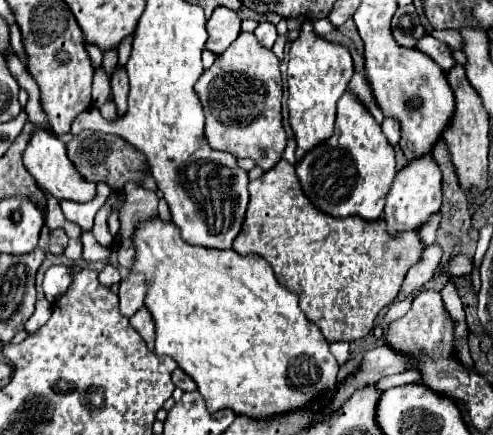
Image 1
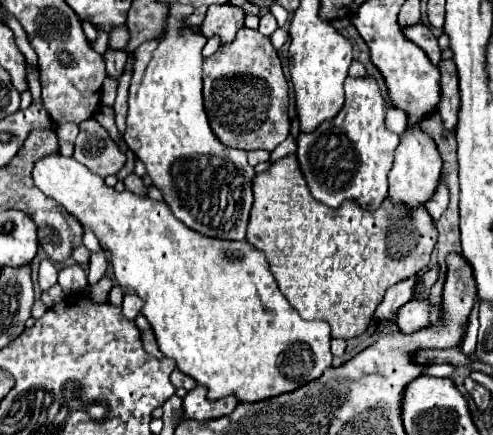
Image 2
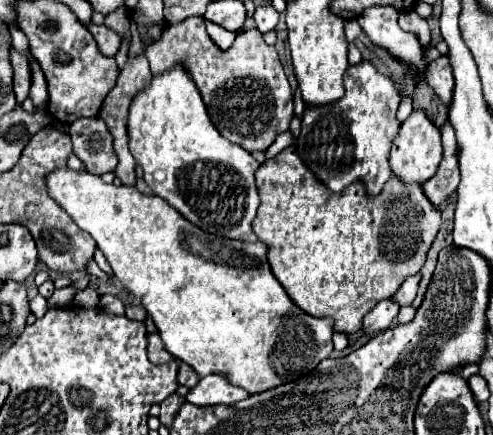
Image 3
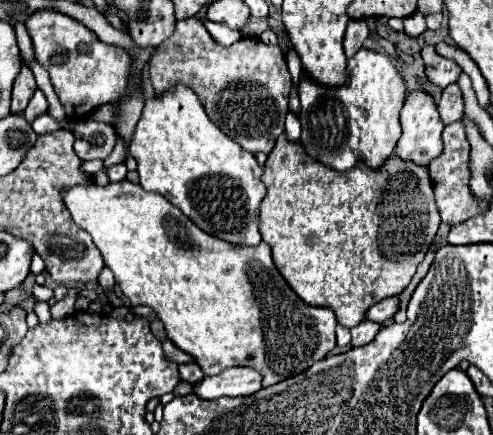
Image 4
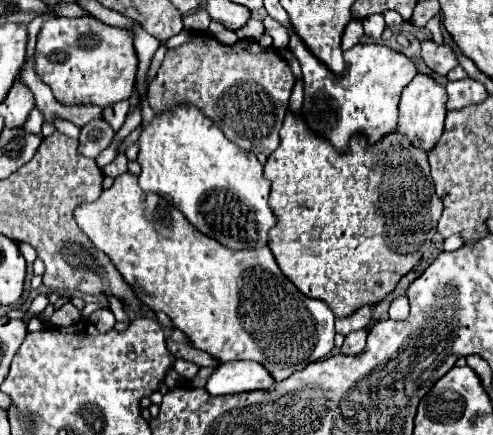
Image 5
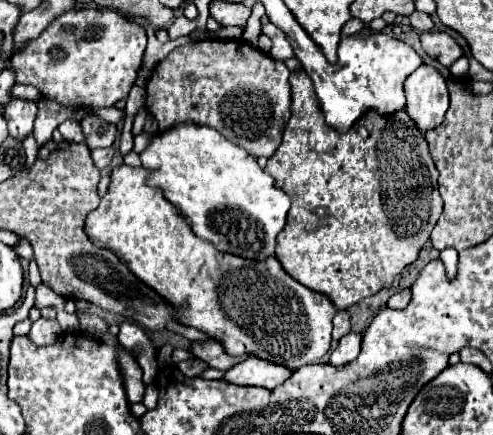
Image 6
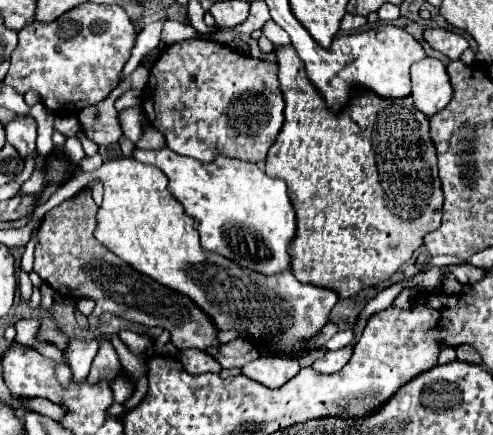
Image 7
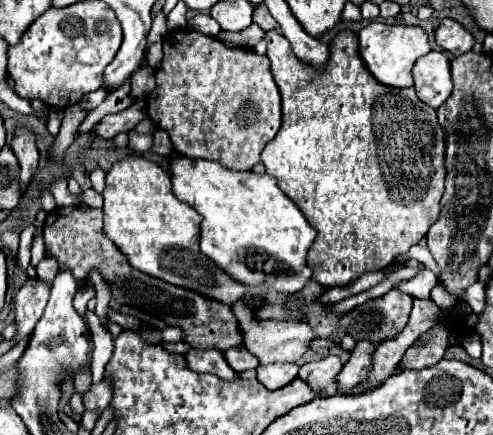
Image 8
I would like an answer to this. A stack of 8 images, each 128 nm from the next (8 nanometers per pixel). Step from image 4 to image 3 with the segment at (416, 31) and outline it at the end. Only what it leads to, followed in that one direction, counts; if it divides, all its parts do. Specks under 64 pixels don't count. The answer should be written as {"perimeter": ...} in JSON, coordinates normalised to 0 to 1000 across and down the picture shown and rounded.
{"perimeter":[[[755,14],[746,18],[746,28],[738,28],[738,37],[726,41],[726,51],[759,101],[791,115],[828,152],[856,166],[860,143],[848,83],[819,74],[807,60],[807,41],[809,28],[795,14]]]}

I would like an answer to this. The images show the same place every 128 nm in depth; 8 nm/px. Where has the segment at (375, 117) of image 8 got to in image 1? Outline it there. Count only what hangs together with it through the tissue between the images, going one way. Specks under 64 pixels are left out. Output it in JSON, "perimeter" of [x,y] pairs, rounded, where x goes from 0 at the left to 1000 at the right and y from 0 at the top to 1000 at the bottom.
{"perimeter":[[[576,363],[531,409],[507,423],[507,469],[495,506],[495,524],[471,566],[487,584],[527,584],[552,611],[560,644],[609,685],[609,708],[637,740],[665,786],[726,782],[738,777],[755,754],[775,708],[783,708],[811,667],[815,644],[832,611],[840,611],[860,579],[860,561],[848,529],[828,529],[795,543],[775,501],[746,510],[730,497],[682,501],[649,487],[609,432],[600,386]]]}

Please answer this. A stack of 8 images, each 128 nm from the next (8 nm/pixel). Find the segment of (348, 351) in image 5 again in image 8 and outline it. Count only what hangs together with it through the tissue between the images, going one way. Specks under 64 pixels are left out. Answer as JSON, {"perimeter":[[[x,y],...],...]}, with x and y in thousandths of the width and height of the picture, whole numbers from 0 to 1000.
{"perimeter":[[[661,818],[641,832],[625,832],[609,846],[604,869],[617,874],[629,897],[645,910],[677,910],[686,887],[686,860],[694,851],[694,832],[686,818]]]}

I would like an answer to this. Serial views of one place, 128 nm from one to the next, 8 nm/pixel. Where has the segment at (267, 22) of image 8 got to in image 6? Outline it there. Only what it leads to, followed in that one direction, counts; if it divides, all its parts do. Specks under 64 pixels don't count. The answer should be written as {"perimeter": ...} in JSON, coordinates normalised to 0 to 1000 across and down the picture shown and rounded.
{"perimeter":[[[544,51],[544,55],[531,60],[529,74],[552,92],[552,115],[548,115],[548,124],[552,124],[560,138],[592,133],[592,106],[584,101],[584,87],[576,83],[576,74],[572,74],[564,60],[556,60],[552,51]]]}

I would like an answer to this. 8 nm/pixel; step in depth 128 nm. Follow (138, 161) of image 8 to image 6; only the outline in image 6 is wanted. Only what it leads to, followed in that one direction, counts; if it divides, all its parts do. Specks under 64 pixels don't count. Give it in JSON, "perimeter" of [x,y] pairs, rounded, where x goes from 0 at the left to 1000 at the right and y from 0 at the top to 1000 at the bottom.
{"perimeter":[[[243,377],[227,391],[219,446],[203,460],[203,474],[174,501],[174,538],[199,570],[227,575],[292,653],[333,680],[365,722],[365,740],[406,763],[434,772],[454,791],[462,814],[491,818],[511,809],[515,818],[584,841],[592,851],[653,828],[669,805],[669,763],[682,703],[649,671],[637,671],[600,648],[560,593],[540,602],[511,602],[471,584],[450,584],[418,552],[402,547],[365,487],[329,451],[329,437],[300,428],[300,391],[280,382]]]}

